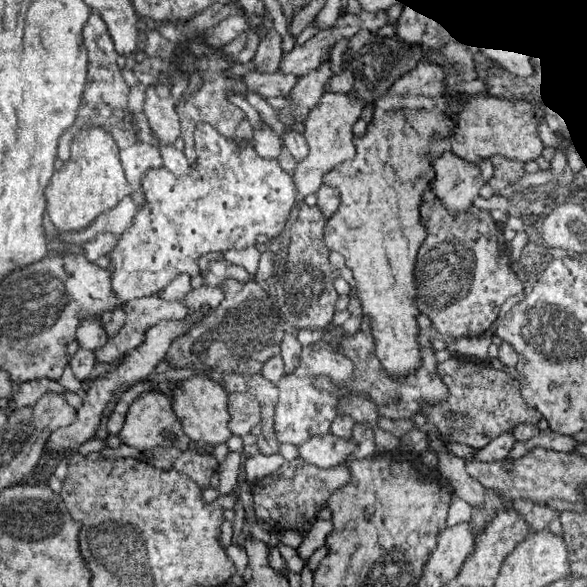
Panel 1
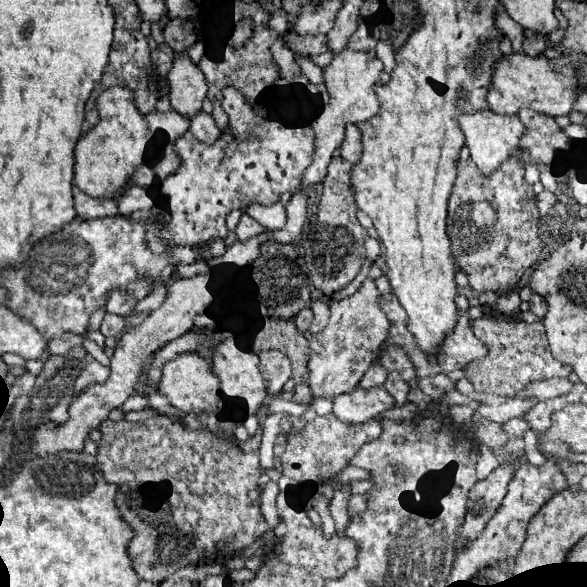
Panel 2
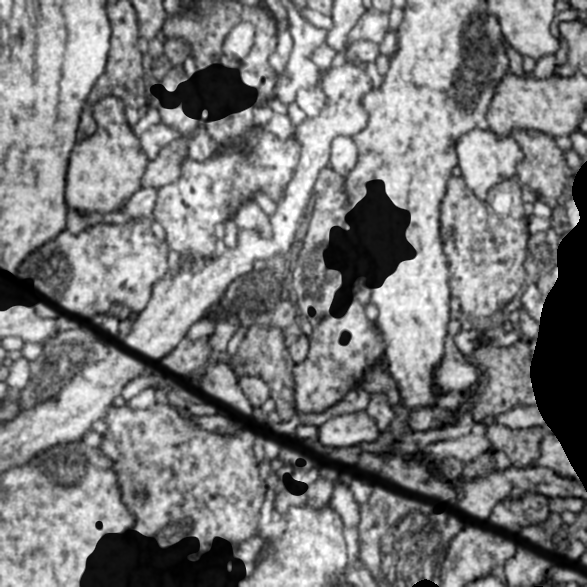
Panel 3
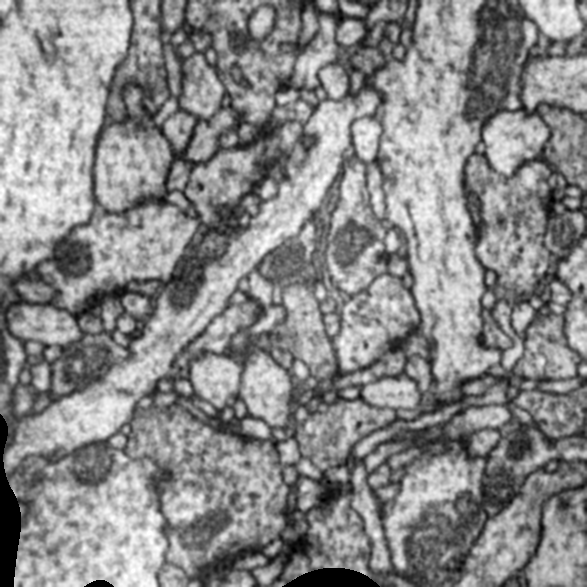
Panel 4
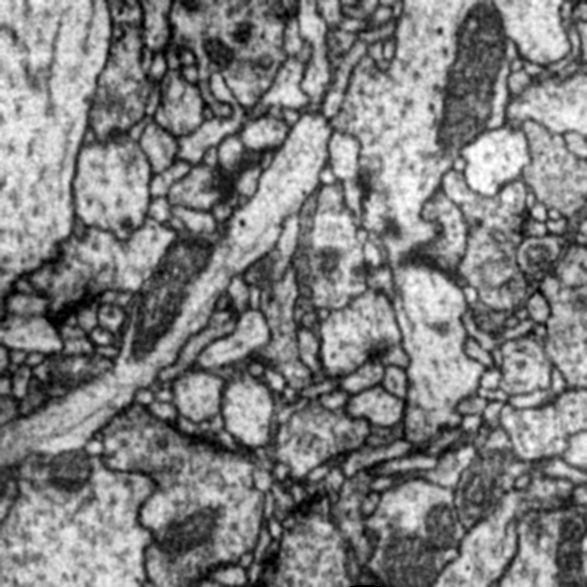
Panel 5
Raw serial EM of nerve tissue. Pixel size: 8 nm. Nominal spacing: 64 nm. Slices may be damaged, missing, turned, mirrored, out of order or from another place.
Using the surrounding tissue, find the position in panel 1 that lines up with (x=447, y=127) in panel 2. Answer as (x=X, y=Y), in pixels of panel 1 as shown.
(x=422, y=172)

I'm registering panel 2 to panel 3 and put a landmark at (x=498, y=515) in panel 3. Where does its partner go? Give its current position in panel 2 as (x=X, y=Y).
(x=522, y=485)

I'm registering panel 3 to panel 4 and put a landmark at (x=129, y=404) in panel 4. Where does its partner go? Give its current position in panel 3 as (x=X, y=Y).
(x=111, y=400)

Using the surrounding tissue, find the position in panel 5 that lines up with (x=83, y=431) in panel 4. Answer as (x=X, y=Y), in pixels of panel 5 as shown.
(x=57, y=441)

